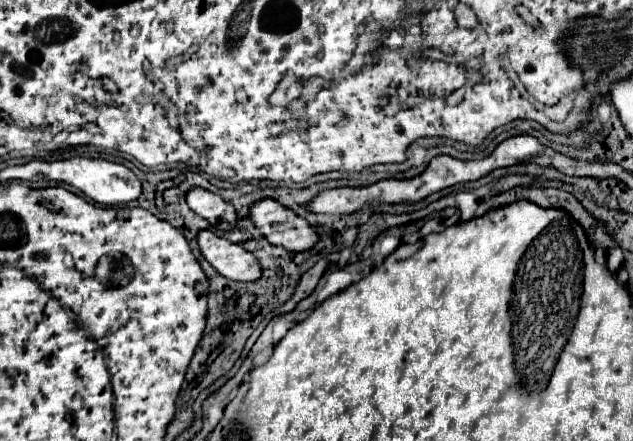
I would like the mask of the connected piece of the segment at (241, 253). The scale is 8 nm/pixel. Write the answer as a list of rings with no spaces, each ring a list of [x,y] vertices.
[[[211,230],[199,232],[199,248],[207,262],[225,278],[239,282],[255,282],[261,278],[259,260],[243,246],[219,238]]]

